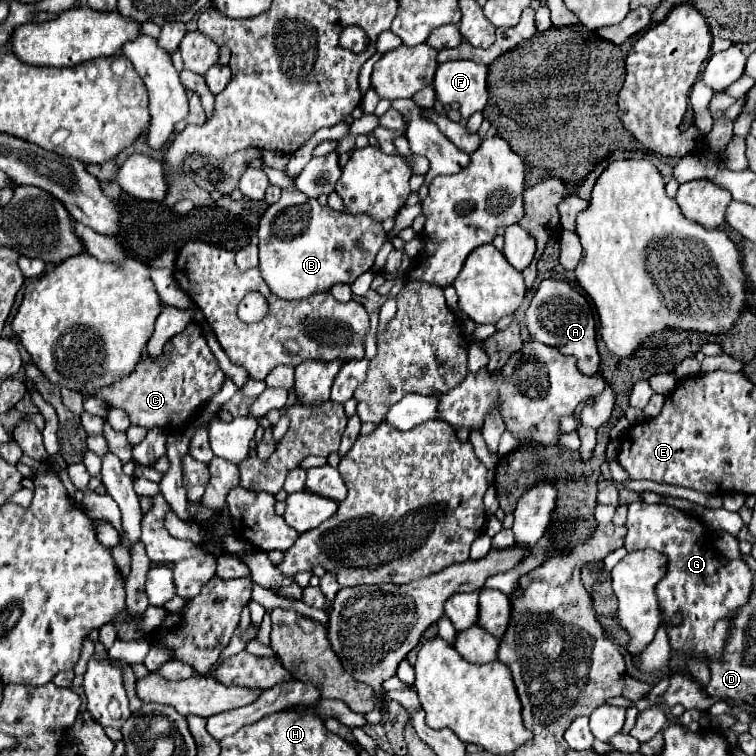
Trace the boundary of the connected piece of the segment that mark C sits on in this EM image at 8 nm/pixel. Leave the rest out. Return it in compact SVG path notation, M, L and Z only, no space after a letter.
M190 323L182 333L178 333L164 345L164 353L160 359L152 361L150 357L142 357L136 369L126 379L98 389L92 395L106 401L110 407L124 409L132 425L142 425L146 429L180 429L184 421L194 415L196 409L200 409L222 389L224 379L226 377L218 367L218 361L212 355L200 327L196 323Z

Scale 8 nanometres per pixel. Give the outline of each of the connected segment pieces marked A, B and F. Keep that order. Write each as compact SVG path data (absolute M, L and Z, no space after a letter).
M544 279L540 283L540 289L536 291L532 305L526 311L526 327L536 341L548 347L556 347L564 355L576 357L576 367L584 375L598 373L600 355L596 347L596 321L594 321L590 303L580 291L570 287L566 281Z
M294 185L288 189L282 189L282 197L266 209L266 213L260 219L258 227L258 249L260 249L260 271L270 287L270 291L282 299L304 299L312 293L330 291L332 285L348 283L352 285L362 273L366 273L376 259L376 253L386 241L386 231L382 229L382 223L372 221L368 215L344 215L338 211L332 211L330 207L320 205L316 199L306 197L302 191L298 191Z
M472 61L440 63L434 75L436 99L448 109L458 103L462 117L468 119L472 113L482 111L488 101L486 73L484 65Z

